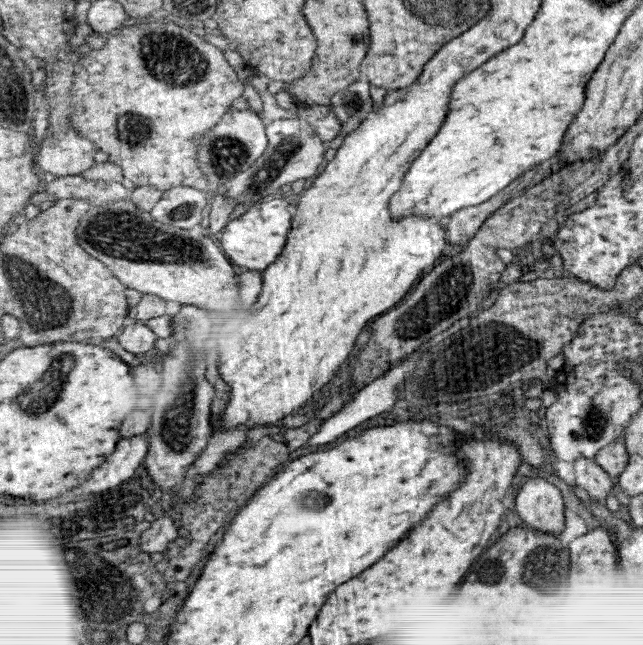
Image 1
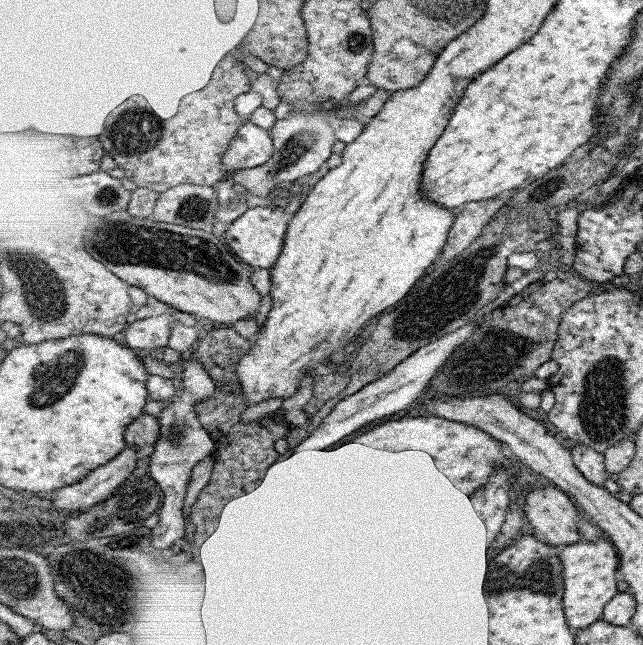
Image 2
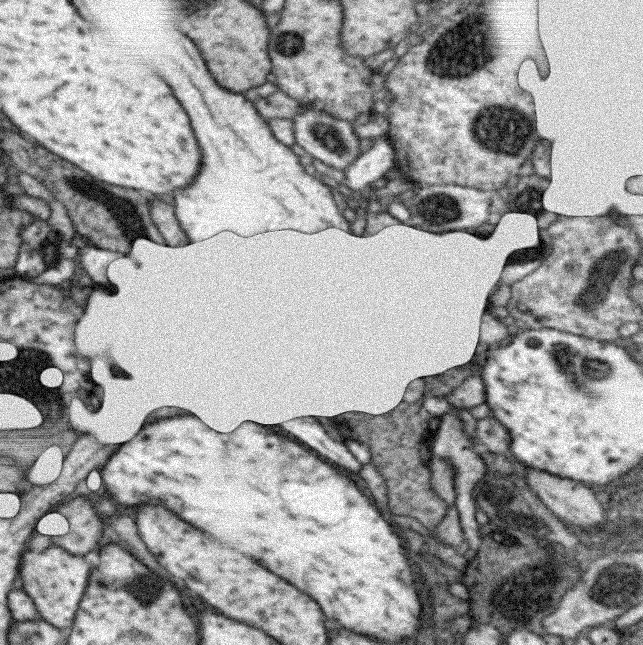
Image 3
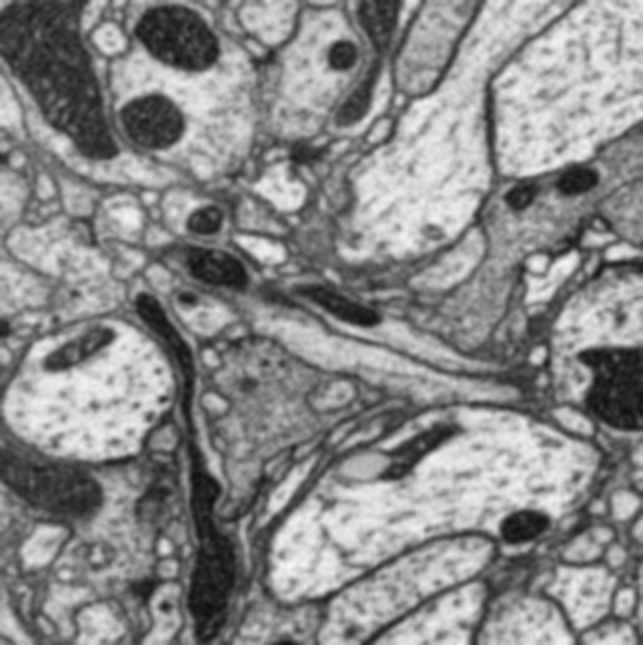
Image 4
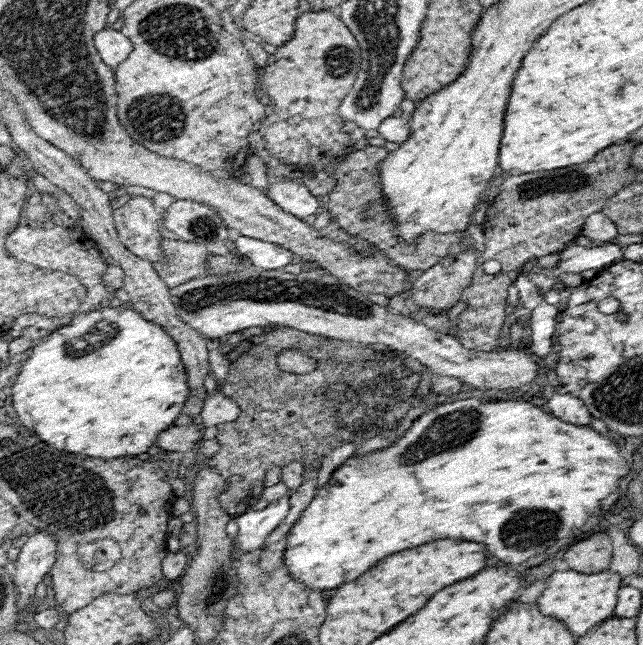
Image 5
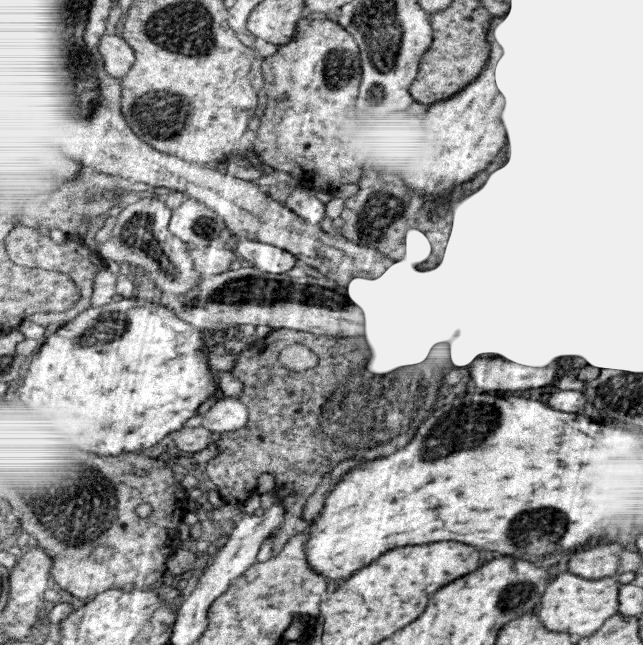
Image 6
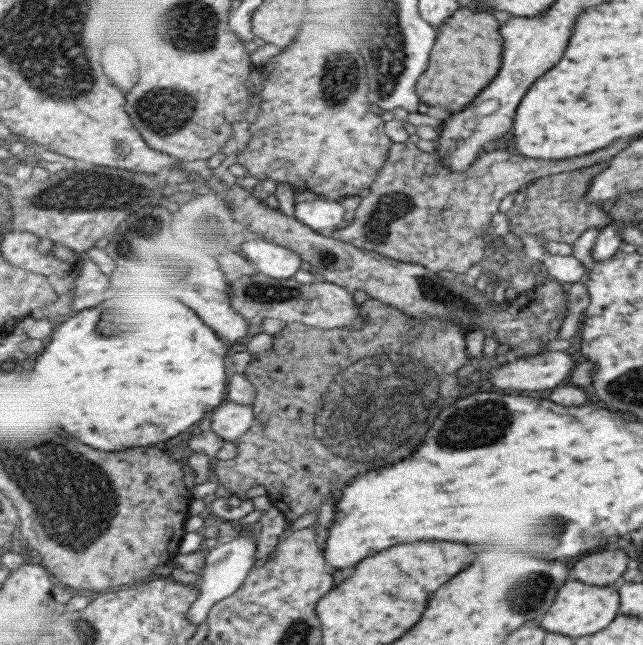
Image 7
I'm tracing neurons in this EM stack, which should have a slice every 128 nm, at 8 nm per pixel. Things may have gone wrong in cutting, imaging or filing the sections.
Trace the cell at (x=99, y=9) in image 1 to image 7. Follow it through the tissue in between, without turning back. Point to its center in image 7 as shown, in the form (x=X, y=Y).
(x=121, y=63)

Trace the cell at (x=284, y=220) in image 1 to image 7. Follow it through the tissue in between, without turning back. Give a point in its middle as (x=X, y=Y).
(x=273, y=260)

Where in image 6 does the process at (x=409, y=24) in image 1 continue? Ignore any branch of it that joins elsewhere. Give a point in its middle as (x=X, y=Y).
(x=462, y=52)

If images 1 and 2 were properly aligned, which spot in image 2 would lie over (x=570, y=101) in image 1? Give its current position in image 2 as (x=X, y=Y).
(x=570, y=101)

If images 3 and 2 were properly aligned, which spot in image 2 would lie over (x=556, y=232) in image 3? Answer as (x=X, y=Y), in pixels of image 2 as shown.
(x=86, y=232)

